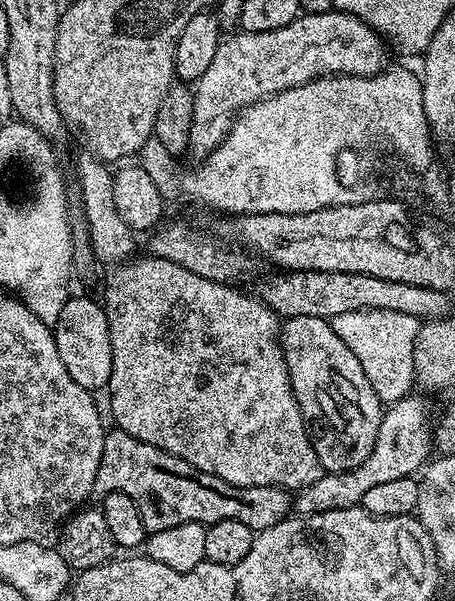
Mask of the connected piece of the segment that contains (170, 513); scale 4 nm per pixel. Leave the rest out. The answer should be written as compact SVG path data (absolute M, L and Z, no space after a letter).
M118 430L108 431L103 437L101 466L97 466L97 478L91 487L91 496L95 498L102 498L110 492L124 492L134 502L148 534L157 530L169 530L169 526L181 526L185 522L197 522L206 526L222 520L245 522L245 526L257 533L269 526L277 526L277 522L288 519L293 512L293 496L288 489L274 488L271 484L238 488L211 472L197 470L180 456L169 454L157 446L149 446L149 442L141 442L133 438L133 434Z

